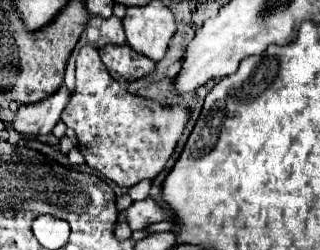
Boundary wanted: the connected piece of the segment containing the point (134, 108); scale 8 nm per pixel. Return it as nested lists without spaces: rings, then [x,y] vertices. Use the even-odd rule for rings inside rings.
[[[82,47],[76,57],[76,89],[62,111],[62,121],[76,131],[86,163],[120,187],[132,187],[142,179],[154,179],[172,157],[190,109],[184,105],[160,105],[126,91],[118,93],[118,81],[108,75],[96,47]]]

